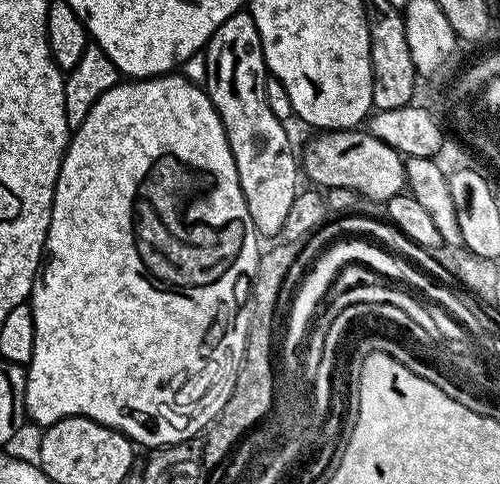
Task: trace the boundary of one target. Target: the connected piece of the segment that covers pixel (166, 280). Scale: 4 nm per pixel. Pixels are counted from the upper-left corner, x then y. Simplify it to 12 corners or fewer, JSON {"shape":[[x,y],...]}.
{"shape":[[204,86],[72,132],[25,414],[150,449],[213,420],[261,260]]}

